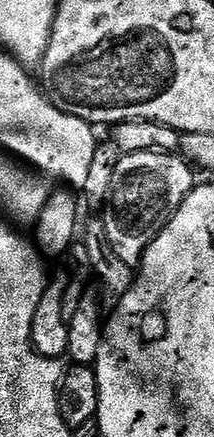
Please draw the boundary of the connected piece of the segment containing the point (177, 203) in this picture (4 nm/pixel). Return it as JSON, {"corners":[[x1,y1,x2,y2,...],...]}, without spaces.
{"corners":[[156,151,128,153,121,157,113,173,112,189,101,210,101,220,113,251,123,263,132,267,140,264,144,250,195,188,197,178,194,175,192,166,179,155]]}

